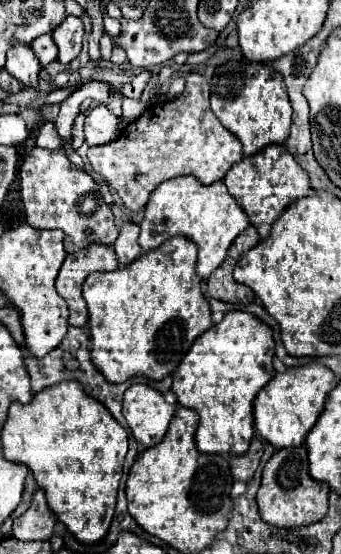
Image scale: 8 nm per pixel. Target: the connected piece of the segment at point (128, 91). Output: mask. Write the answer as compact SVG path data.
M144 71L137 76L130 83L125 84L121 91L125 97L129 97L134 100L138 100L141 96L147 82L152 78L152 73Z

